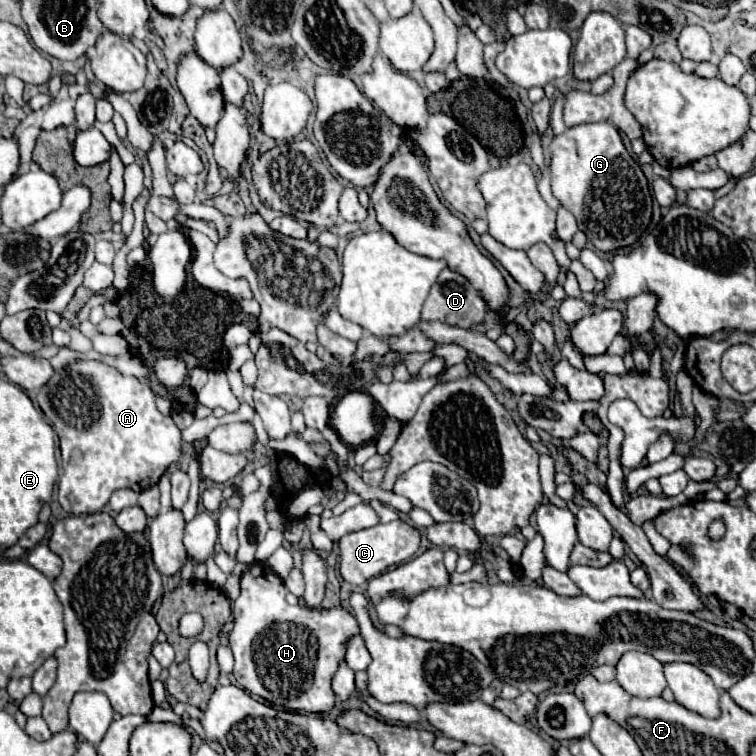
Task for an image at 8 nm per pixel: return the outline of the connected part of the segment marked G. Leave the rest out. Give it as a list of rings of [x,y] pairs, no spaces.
[[[609,121],[581,123],[553,137],[551,151],[551,187],[561,205],[575,215],[579,229],[591,245],[601,251],[633,245],[651,221],[653,199],[647,179],[627,153],[619,131]]]

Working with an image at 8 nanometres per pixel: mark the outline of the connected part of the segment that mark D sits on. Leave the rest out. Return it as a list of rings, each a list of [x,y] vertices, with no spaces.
[[[445,269],[439,273],[423,305],[423,321],[445,321],[459,327],[477,327],[483,323],[487,305],[483,297],[461,273]]]

